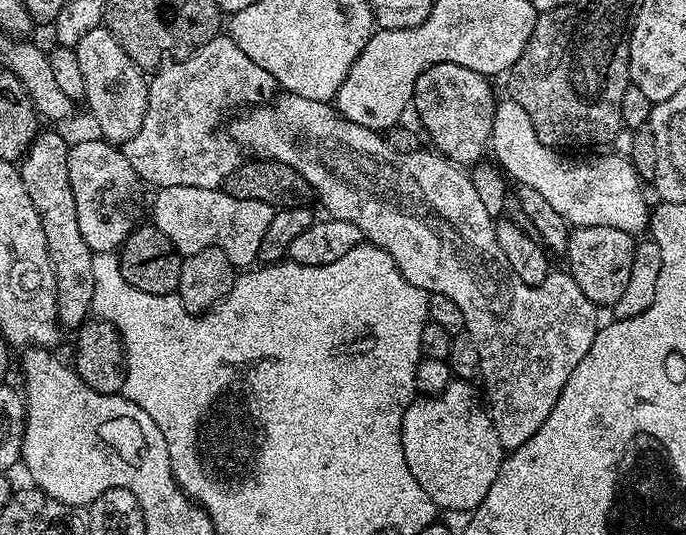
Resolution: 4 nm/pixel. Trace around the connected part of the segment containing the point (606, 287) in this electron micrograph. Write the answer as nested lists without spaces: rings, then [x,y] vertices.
[[[586,226],[585,228],[573,227],[569,234],[568,250],[566,253],[566,271],[568,275],[582,286],[582,294],[590,298],[597,306],[611,306],[622,298],[630,279],[630,265],[634,263],[634,250],[638,243],[637,237],[626,230],[618,230],[611,226]]]

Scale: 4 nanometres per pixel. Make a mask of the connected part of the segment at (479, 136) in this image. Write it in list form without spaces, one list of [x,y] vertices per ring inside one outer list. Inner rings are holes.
[[[429,64],[428,68],[420,73],[418,82],[414,86],[411,107],[416,108],[420,115],[419,127],[432,139],[431,147],[445,160],[452,161],[457,166],[473,166],[485,159],[491,142],[491,126],[494,125],[495,108],[498,96],[492,93],[493,81],[487,76],[478,74],[474,70],[466,70],[466,66],[453,64]]]

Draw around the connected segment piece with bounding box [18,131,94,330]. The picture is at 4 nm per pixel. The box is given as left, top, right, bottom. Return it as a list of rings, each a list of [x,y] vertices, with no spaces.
[[[41,131],[35,142],[24,153],[24,159],[19,161],[18,167],[22,182],[26,186],[26,194],[30,194],[30,202],[34,202],[34,210],[38,210],[42,231],[46,234],[46,250],[50,250],[50,262],[54,266],[54,278],[56,279],[56,297],[58,298],[56,319],[65,329],[76,330],[85,320],[89,319],[92,312],[94,254],[90,246],[86,246],[86,238],[82,238],[82,229],[78,227],[78,210],[74,206],[74,190],[70,190],[69,147],[69,141],[64,141],[58,133]]]

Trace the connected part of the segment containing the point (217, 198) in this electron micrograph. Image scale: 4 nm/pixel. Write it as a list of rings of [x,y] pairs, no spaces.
[[[166,186],[155,195],[151,223],[170,238],[181,257],[198,254],[198,250],[220,248],[238,270],[251,269],[257,263],[262,237],[270,226],[273,205],[234,198],[220,188],[202,186]]]

